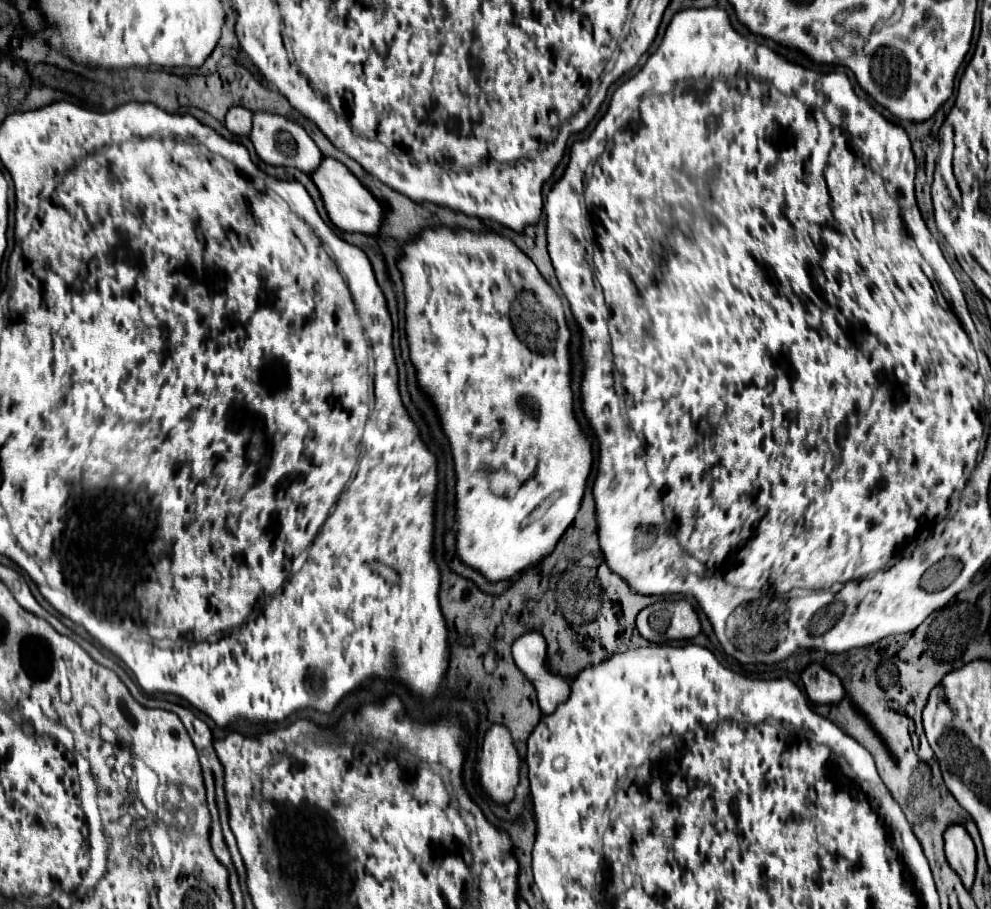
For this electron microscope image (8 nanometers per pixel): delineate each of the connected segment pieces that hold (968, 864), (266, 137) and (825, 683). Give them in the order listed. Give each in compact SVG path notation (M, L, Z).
M949 825L943 833L943 839L945 839L945 855L947 855L947 861L949 865L953 867L953 871L961 877L963 885L967 889L971 889L971 881L975 879L975 845L969 837L969 833L965 831L963 825Z
M267 111L253 113L253 129L249 133L249 139L259 159L265 161L267 165L289 165L289 167L301 169L303 173L313 173L323 159L323 155L319 153L319 147L313 143L313 139L307 135L303 127L299 127L297 123L281 115L273 115Z
M811 663L811 665L807 665L803 669L801 681L805 685L807 697L813 703L835 705L845 697L845 689L843 689L839 677L833 675L831 671L827 671L827 669L823 669L817 663Z

